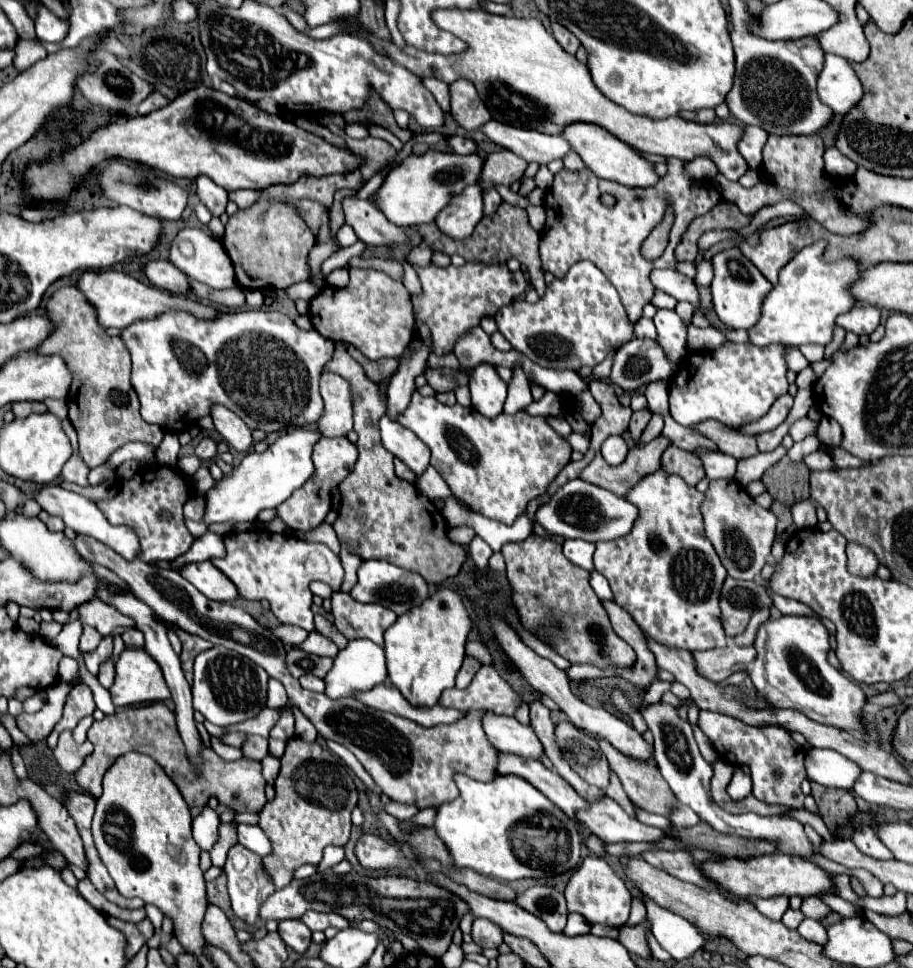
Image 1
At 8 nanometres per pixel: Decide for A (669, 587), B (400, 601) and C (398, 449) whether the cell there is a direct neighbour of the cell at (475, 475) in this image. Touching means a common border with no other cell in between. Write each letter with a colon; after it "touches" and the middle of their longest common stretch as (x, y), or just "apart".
A: apart
B: apart
C: touches (417, 437)

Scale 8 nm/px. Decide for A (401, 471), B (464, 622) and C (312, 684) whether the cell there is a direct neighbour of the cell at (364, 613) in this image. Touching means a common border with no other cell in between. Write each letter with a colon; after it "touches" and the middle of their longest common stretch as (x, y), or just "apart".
A: apart
B: touches (386, 629)
C: apart

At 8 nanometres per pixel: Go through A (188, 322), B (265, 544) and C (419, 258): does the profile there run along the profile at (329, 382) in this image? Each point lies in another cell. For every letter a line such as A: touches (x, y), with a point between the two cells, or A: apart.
A: touches (321, 397)
B: apart
C: apart

